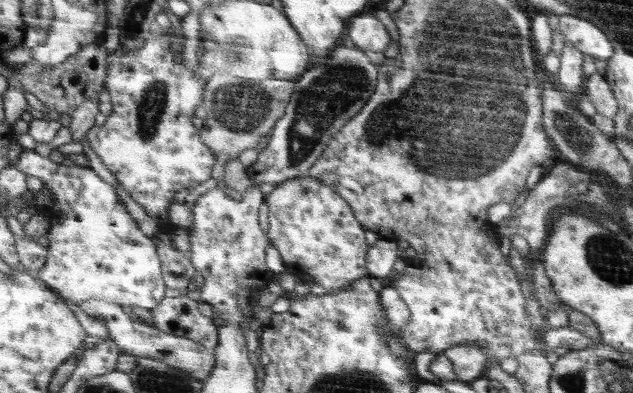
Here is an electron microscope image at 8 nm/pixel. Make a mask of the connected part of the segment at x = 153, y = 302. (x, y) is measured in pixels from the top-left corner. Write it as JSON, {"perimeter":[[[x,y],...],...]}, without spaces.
{"perimeter":[[[23,149],[16,168],[41,179],[44,187],[50,190],[56,200],[56,205],[47,206],[42,210],[50,221],[51,228],[46,234],[50,244],[48,262],[39,275],[51,288],[76,308],[93,298],[115,302],[127,309],[134,306],[146,309],[158,306],[164,298],[164,282],[161,273],[162,262],[156,254],[156,244],[138,230],[138,226],[126,212],[126,204],[120,198],[116,186],[106,182],[91,167],[56,164],[50,157],[41,156],[34,149]]]}

